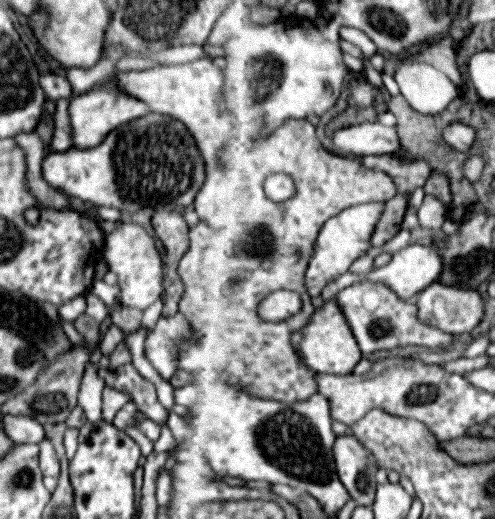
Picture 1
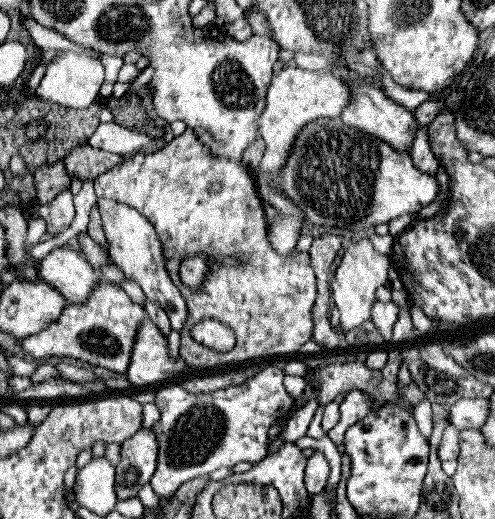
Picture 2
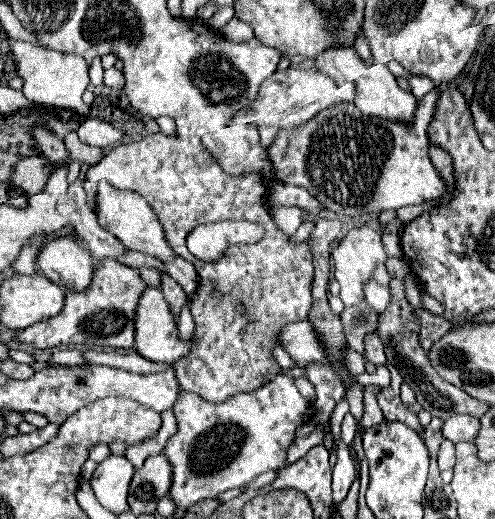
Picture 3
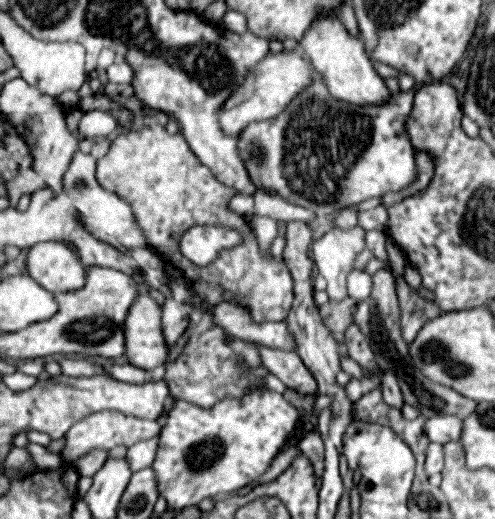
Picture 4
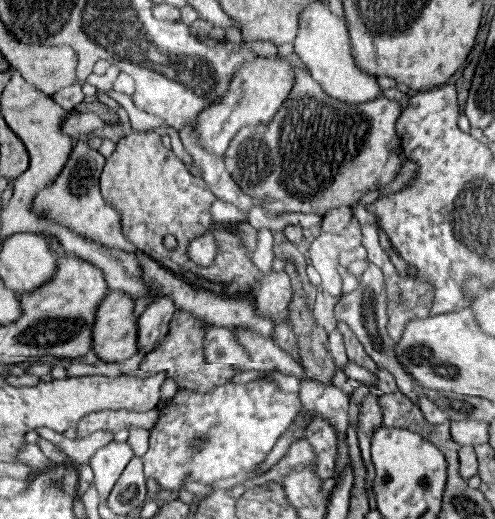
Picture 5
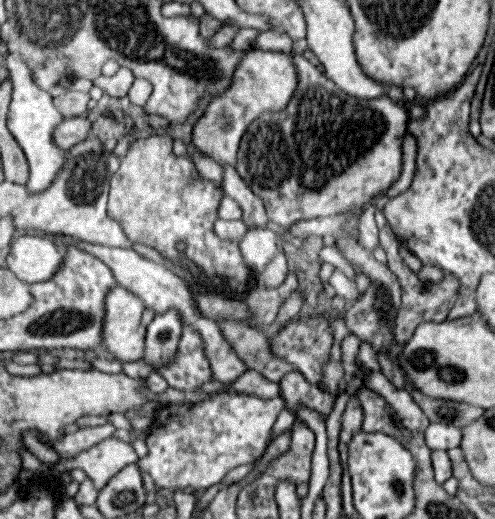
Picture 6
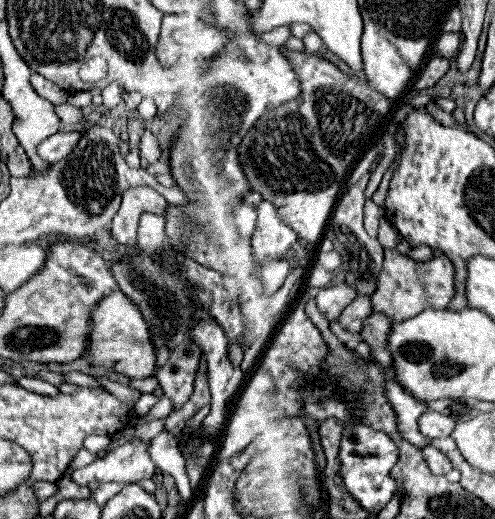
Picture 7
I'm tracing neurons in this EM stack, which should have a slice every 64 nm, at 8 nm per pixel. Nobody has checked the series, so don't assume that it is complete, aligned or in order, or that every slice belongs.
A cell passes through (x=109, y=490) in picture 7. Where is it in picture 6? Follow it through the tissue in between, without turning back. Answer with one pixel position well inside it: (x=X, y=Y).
(x=87, y=495)

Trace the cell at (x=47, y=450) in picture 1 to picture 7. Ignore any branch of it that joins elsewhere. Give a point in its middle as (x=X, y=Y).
(x=441, y=465)

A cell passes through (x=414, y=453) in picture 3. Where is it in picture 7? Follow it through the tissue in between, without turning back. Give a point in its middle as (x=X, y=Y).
(x=368, y=455)

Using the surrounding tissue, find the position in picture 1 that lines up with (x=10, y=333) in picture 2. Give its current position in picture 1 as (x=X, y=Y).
(x=476, y=329)

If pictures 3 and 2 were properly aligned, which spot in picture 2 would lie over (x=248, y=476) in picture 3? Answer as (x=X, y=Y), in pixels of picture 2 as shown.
(x=221, y=463)

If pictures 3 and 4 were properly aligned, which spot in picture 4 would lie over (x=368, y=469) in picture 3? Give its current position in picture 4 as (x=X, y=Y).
(x=362, y=486)

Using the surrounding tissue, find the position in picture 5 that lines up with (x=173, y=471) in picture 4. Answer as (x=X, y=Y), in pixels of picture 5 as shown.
(x=165, y=459)

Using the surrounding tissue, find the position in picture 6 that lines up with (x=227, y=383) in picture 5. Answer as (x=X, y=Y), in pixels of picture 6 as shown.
(x=215, y=389)

